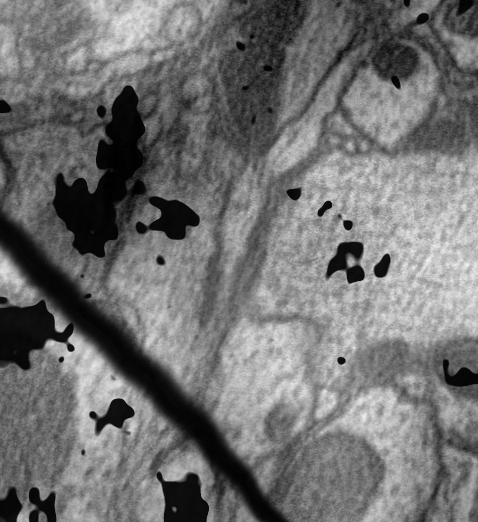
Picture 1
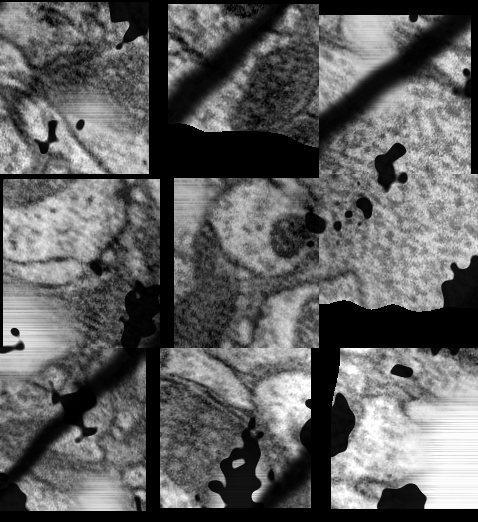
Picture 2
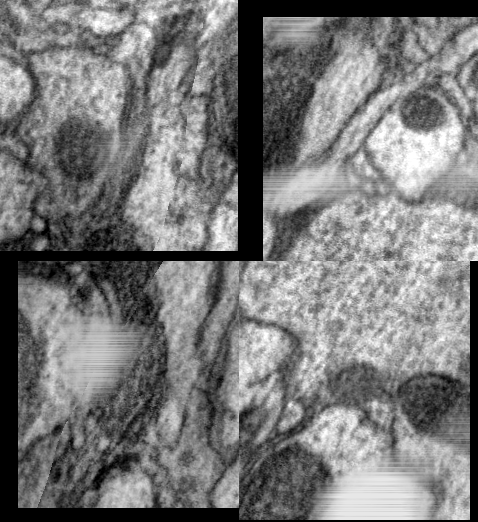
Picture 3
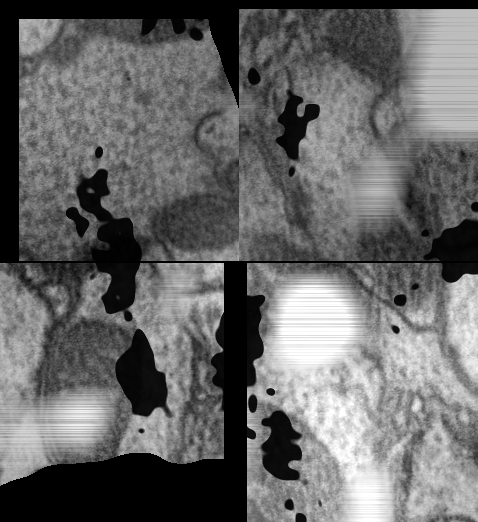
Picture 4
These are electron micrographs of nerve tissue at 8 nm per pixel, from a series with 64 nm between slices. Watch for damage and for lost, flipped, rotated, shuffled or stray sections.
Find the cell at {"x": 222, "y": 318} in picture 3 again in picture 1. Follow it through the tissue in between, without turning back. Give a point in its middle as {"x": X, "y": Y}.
{"x": 247, "y": 197}

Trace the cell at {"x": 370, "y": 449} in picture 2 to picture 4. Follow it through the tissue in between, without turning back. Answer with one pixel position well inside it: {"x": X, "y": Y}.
{"x": 448, "y": 479}

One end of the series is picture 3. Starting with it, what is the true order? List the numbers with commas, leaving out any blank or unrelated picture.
3, 1, 2, 4

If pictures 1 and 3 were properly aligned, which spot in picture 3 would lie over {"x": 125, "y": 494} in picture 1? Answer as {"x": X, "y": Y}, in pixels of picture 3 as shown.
{"x": 71, "y": 499}

